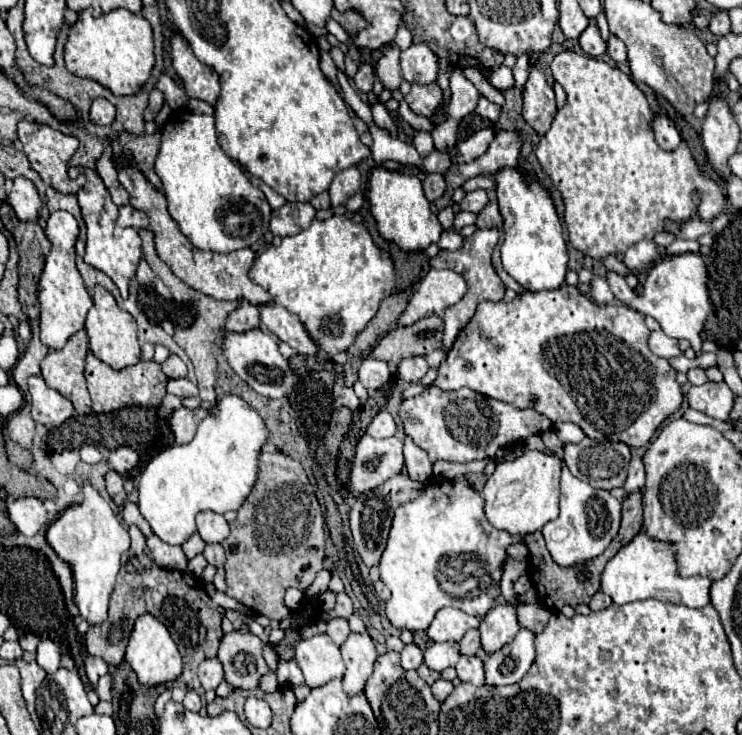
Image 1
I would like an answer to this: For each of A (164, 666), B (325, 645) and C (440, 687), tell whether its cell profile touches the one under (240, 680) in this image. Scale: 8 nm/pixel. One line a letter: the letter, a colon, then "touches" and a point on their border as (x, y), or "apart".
A: apart
B: apart
C: apart

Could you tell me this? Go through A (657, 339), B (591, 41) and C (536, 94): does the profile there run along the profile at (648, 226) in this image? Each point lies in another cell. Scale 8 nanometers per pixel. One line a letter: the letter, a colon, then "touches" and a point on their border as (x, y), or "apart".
A: apart
B: touches (592, 56)
C: touches (551, 123)

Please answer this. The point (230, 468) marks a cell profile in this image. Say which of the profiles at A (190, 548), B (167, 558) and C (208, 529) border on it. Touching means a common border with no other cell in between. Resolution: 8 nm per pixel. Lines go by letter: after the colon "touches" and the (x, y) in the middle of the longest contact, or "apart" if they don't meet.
A: touches (189, 536)
B: touches (164, 541)
C: touches (205, 510)

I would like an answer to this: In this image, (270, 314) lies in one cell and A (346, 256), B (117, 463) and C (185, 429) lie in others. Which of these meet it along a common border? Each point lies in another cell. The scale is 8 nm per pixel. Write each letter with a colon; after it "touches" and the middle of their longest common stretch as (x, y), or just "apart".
A: touches (301, 323)
B: apart
C: apart

